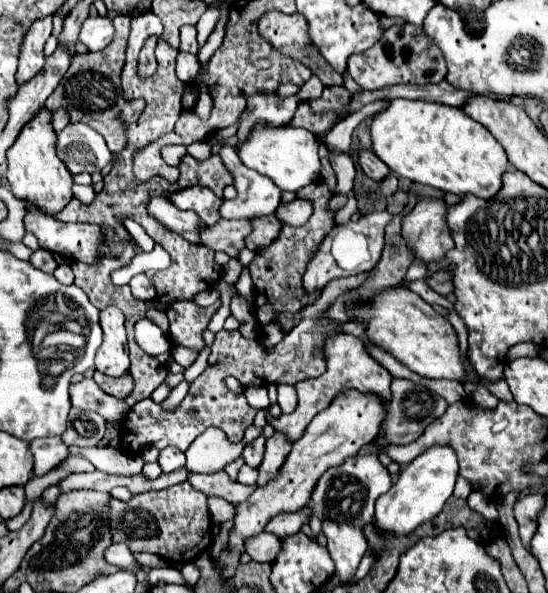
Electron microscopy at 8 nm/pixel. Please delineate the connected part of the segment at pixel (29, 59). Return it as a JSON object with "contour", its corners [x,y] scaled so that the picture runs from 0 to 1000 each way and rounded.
{"contour":[[[80,27],[73,34],[58,37],[58,47],[44,57],[40,78],[36,78],[36,108],[29,121],[33,142],[44,142],[62,125],[69,125],[80,115],[80,71],[95,57],[95,27]]]}

